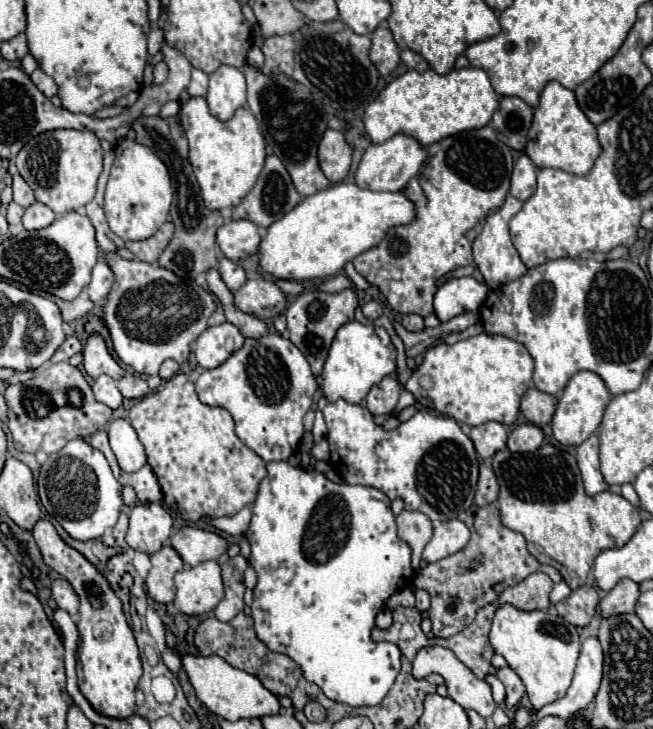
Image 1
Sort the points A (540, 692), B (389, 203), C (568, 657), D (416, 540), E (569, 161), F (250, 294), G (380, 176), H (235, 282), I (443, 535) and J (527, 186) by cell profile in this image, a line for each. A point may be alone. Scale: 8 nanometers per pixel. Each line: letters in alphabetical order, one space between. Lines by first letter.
A C
B
D
E
F
G
H
I
J

